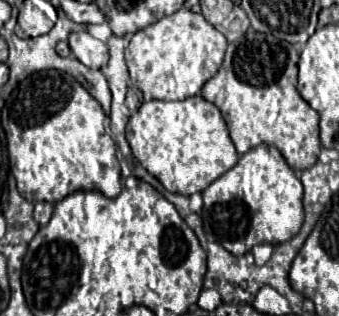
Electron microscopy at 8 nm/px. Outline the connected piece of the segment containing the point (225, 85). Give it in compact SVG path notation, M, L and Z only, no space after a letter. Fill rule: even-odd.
M249 29L227 47L221 69L203 85L201 95L223 113L239 155L267 143L275 145L293 169L315 165L321 151L319 113L297 91L297 61L299 53L293 45Z

